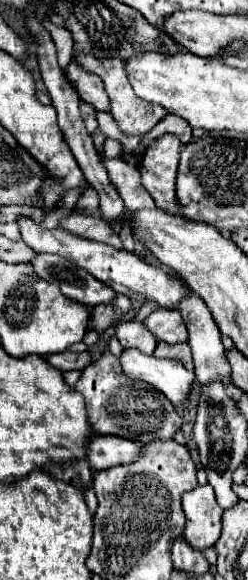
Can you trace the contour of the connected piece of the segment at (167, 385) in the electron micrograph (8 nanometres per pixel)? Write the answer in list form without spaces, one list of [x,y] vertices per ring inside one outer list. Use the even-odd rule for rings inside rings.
[[[123,350],[121,368],[131,380],[143,380],[165,394],[173,406],[189,402],[193,394],[195,374],[185,370],[179,360],[159,360],[155,356],[143,356],[143,352]]]

